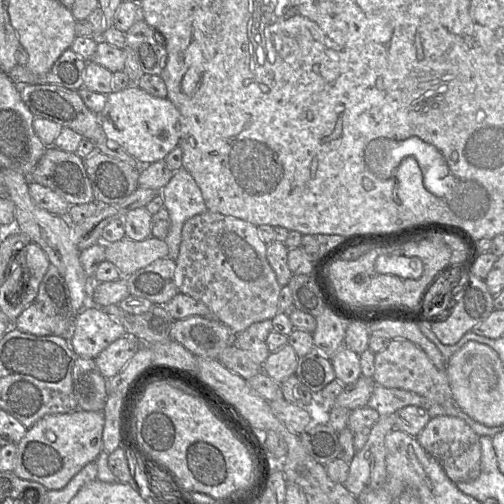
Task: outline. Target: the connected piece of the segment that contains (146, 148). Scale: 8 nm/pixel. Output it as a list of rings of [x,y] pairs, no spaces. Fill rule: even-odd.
[[[130,85],[123,90],[109,93],[105,107],[99,114],[106,137],[117,142],[141,165],[164,161],[178,146],[181,138],[181,118],[180,111],[167,97],[155,97],[138,85]]]

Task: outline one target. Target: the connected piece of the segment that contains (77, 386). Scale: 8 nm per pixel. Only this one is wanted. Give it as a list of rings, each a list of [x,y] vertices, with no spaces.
[[[77,356],[72,380],[73,393],[79,409],[103,412],[108,398],[107,379],[101,374],[95,359]]]

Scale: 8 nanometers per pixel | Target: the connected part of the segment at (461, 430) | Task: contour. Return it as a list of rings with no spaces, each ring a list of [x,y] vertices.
[[[455,416],[431,418],[415,438],[426,452],[438,461],[453,483],[471,482],[480,475],[480,436],[464,420]]]

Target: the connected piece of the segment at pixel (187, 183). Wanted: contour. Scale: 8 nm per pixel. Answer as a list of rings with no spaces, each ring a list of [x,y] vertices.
[[[182,167],[175,171],[160,193],[171,220],[169,233],[164,239],[169,249],[167,258],[176,262],[184,223],[191,217],[208,210],[195,179]]]

